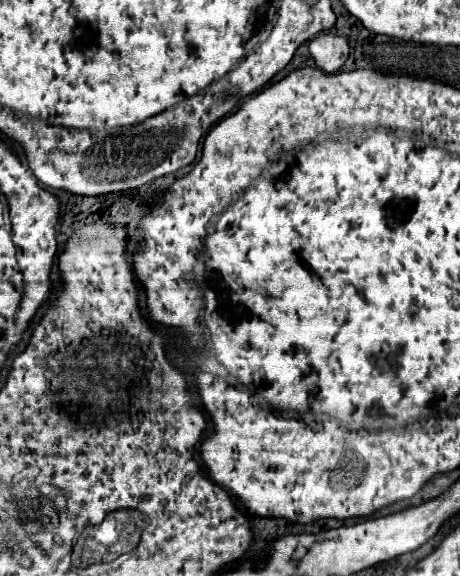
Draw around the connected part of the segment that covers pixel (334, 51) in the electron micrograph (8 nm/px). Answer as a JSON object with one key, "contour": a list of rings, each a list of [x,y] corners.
{"contour":[[[322,34],[314,38],[308,46],[310,56],[314,58],[316,68],[322,72],[338,72],[348,58],[348,40],[334,34]]]}

